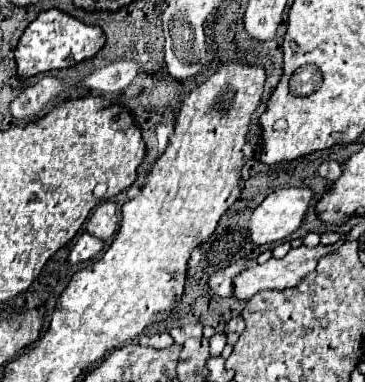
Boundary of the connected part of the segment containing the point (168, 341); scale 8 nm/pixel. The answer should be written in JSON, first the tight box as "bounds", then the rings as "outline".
{"bounds":[148,332,172,350],"outline":[[[162,332],[162,334],[153,335],[150,340],[148,340],[148,346],[150,348],[156,348],[156,350],[160,350],[160,348],[168,348],[168,346],[172,346],[172,337],[168,332]]]}

